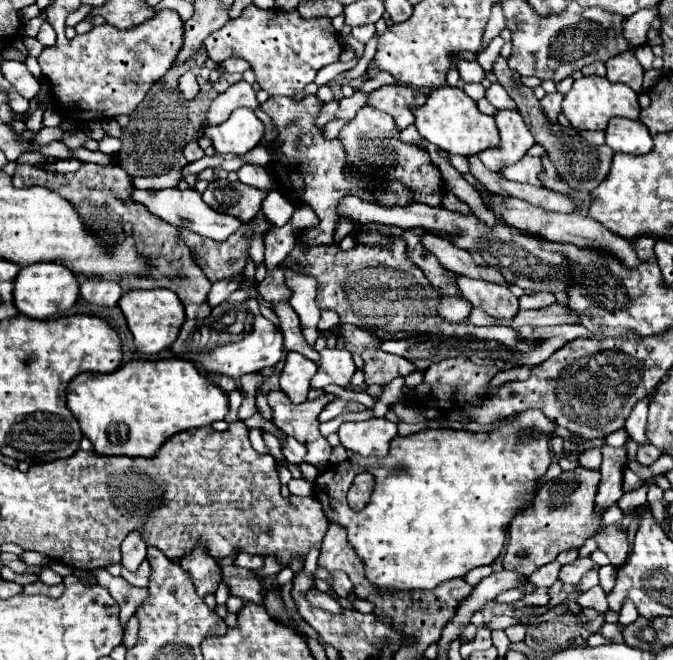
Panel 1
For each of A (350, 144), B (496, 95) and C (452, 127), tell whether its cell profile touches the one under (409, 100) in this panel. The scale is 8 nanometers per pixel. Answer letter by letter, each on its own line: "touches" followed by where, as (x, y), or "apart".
A: touches (386, 113)
B: apart
C: touches (418, 106)

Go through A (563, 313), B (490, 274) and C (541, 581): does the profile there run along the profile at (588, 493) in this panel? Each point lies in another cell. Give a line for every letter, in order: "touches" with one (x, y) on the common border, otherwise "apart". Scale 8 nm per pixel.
A: apart
B: apart
C: touches (541, 566)

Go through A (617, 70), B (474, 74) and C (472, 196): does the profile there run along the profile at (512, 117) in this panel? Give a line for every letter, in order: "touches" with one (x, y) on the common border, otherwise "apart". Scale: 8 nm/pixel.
A: apart
B: apart
C: apart

